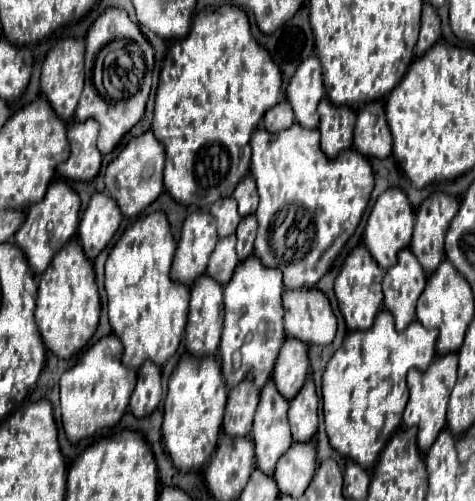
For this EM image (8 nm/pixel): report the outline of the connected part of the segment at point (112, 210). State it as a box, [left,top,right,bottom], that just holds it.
[78,192,122,260]

